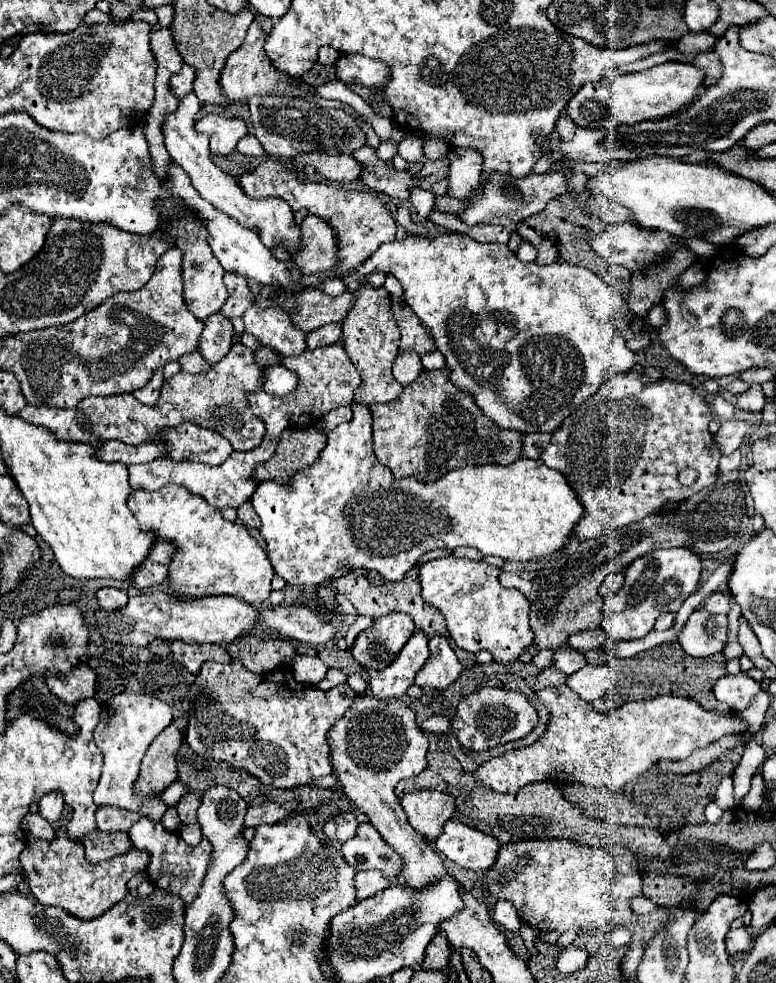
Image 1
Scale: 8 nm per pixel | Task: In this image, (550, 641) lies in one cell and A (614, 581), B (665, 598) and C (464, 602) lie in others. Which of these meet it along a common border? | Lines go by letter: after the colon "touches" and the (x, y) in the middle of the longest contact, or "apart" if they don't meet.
A: touches (600, 584)
B: touches (665, 547)
C: touches (526, 599)

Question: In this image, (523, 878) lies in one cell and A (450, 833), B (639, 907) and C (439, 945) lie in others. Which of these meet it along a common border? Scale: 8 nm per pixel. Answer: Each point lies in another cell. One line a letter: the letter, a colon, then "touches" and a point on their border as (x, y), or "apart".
A: touches (495, 859)
B: touches (631, 906)
C: apart

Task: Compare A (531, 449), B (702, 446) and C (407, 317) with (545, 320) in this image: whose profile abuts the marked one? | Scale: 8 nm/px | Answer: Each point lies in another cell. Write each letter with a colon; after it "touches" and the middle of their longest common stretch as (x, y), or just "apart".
A: touches (536, 432)
B: touches (590, 396)
C: touches (420, 321)

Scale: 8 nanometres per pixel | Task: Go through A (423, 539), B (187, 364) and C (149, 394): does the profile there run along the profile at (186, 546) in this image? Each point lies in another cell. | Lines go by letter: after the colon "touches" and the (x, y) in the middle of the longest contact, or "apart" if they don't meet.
A: touches (271, 563)
B: apart
C: apart

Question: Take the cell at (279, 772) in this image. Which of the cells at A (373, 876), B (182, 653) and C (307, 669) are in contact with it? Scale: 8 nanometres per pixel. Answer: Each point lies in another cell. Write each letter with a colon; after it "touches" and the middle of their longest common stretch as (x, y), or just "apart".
A: apart
B: touches (214, 661)
C: touches (298, 680)

